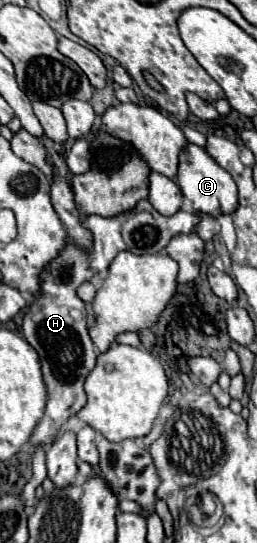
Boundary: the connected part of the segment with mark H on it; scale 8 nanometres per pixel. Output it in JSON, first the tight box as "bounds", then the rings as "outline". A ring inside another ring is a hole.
{"bounds":[23,206,199,448],"outline":[[[141,206],[135,210],[103,218],[103,216],[87,216],[83,220],[85,228],[93,232],[93,252],[77,252],[77,246],[73,246],[71,240],[67,240],[67,246],[63,252],[51,262],[49,272],[43,274],[43,286],[41,294],[35,298],[35,302],[29,306],[29,312],[23,318],[23,338],[39,352],[41,368],[43,368],[43,380],[47,384],[47,408],[43,420],[37,424],[29,444],[33,448],[53,444],[57,436],[61,434],[61,428],[67,424],[71,416],[75,416],[87,402],[83,384],[89,372],[95,368],[97,354],[93,350],[93,342],[89,338],[89,314],[77,296],[79,284],[91,280],[101,270],[109,268],[111,260],[121,250],[129,250],[133,254],[155,254],[163,252],[169,240],[175,234],[187,234],[193,232],[195,224],[199,222],[197,214],[187,214],[185,210],[179,210],[175,216],[159,216],[153,212],[143,212],[147,216],[141,216]]]}

